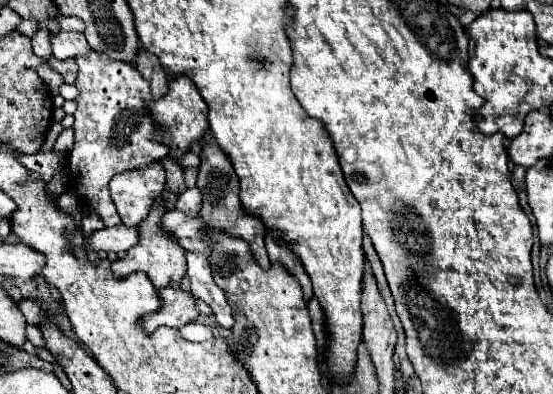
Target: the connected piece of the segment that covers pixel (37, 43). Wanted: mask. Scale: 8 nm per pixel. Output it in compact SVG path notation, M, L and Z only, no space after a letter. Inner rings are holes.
M38 28L38 32L32 36L32 48L36 56L42 58L50 58L52 56L52 48L50 48L50 40L48 40L48 32Z

